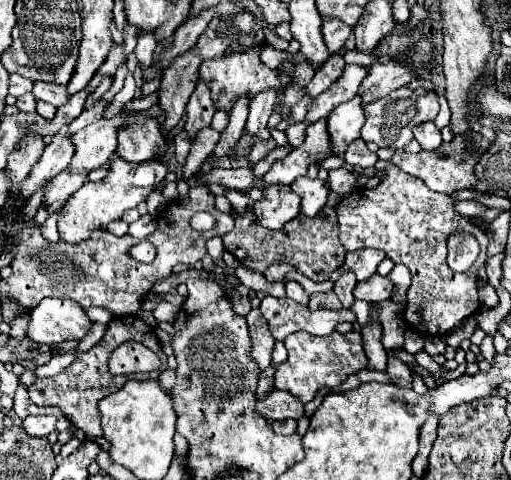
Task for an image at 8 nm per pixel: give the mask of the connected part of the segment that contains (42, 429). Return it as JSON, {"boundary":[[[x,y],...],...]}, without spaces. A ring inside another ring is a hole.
{"boundary":[[[37,415],[37,417],[27,417],[21,421],[23,429],[31,433],[31,437],[47,437],[55,429],[57,419],[49,415]]]}

